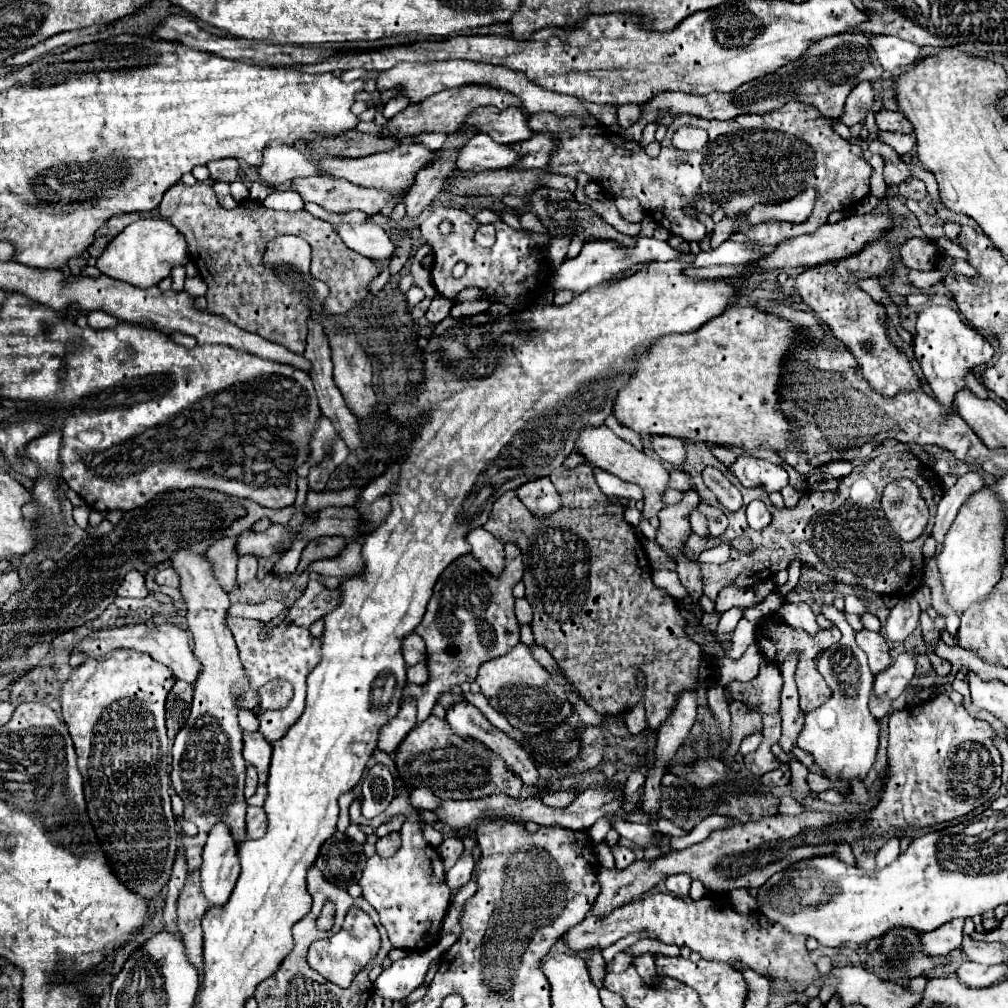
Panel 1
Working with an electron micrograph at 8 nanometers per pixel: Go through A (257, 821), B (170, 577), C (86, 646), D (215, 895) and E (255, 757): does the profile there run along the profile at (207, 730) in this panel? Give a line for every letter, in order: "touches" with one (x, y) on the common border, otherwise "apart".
A: touches (245, 821)
B: touches (177, 573)
C: touches (201, 665)
D: touches (229, 829)
E: touches (242, 749)

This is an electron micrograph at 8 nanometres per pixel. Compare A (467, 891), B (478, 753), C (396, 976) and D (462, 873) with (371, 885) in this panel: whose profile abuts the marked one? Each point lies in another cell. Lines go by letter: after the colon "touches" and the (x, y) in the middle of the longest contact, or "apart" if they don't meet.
A: touches (450, 898)
B: touches (405, 781)
C: touches (428, 947)
D: touches (445, 881)

